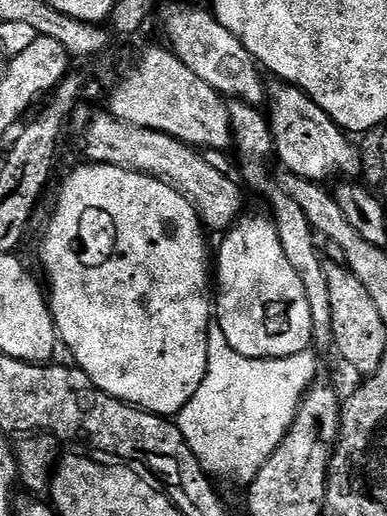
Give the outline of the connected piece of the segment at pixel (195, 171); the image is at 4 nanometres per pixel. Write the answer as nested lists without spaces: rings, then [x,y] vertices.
[[[108,112],[97,114],[90,120],[89,127],[85,130],[85,154],[89,157],[86,159],[90,163],[102,162],[108,166],[127,168],[168,182],[184,198],[189,199],[202,223],[210,231],[228,230],[238,218],[242,217],[246,209],[239,182],[237,187],[236,180],[228,178],[219,167],[212,166],[200,149],[191,147],[170,134],[120,122]]]

